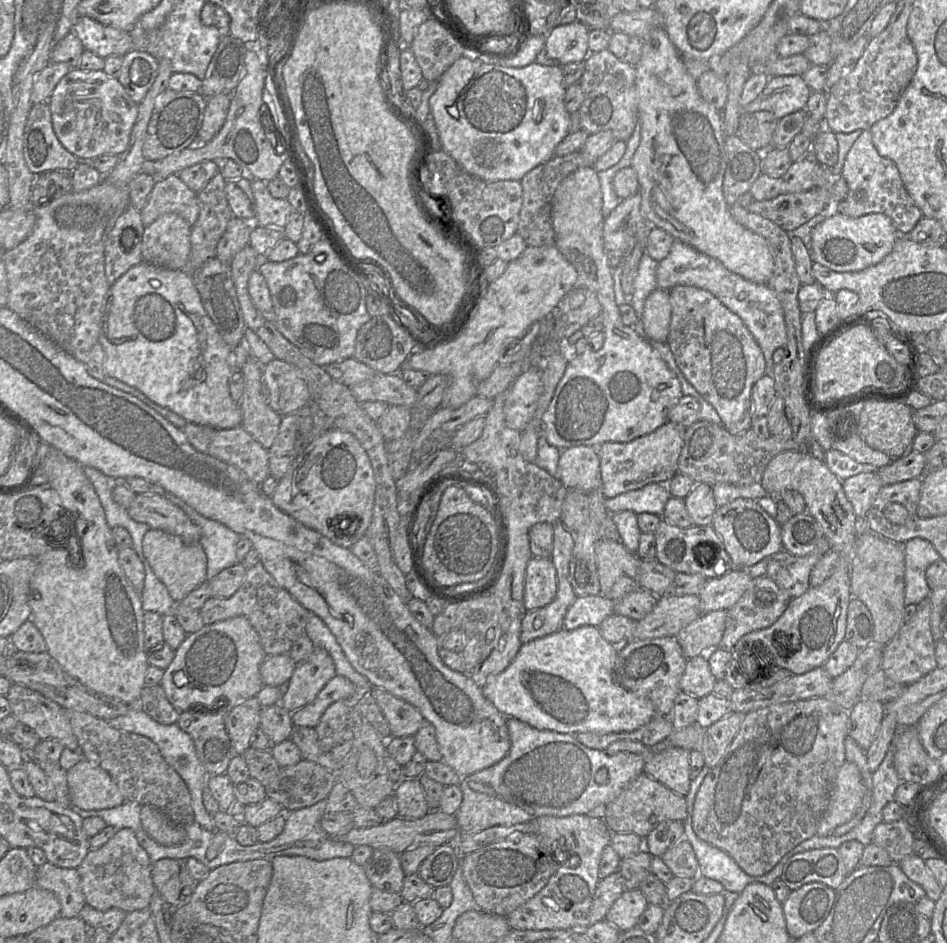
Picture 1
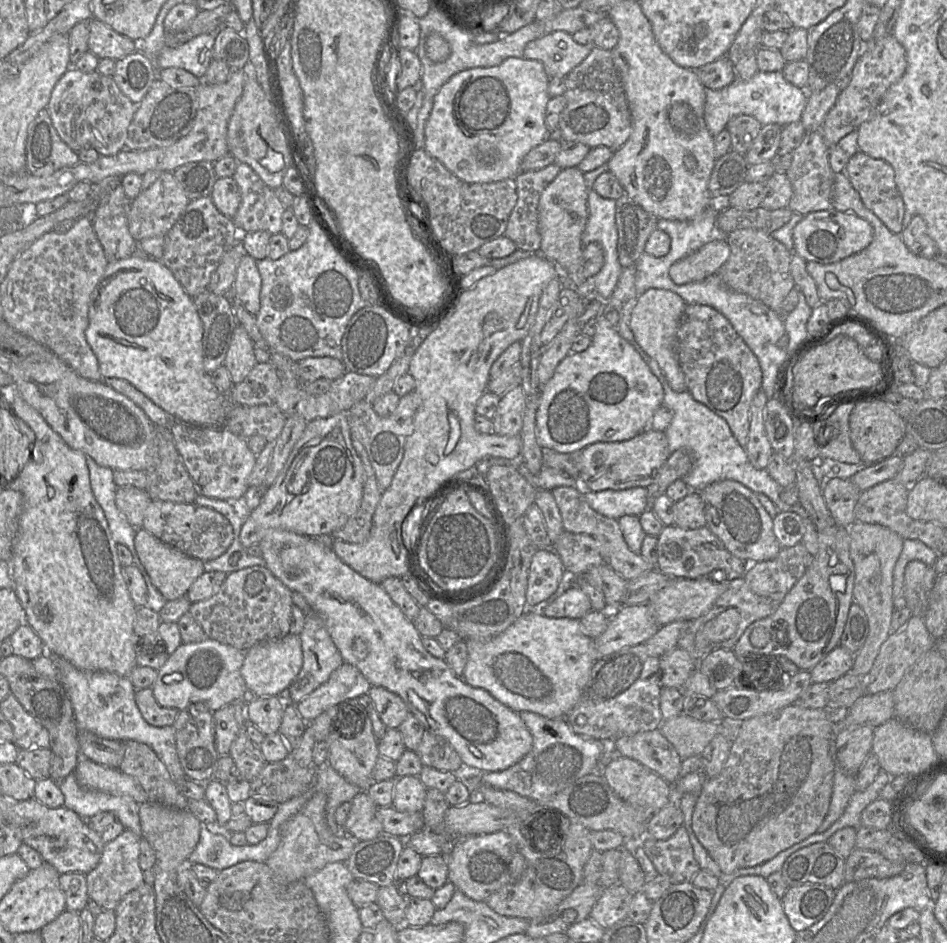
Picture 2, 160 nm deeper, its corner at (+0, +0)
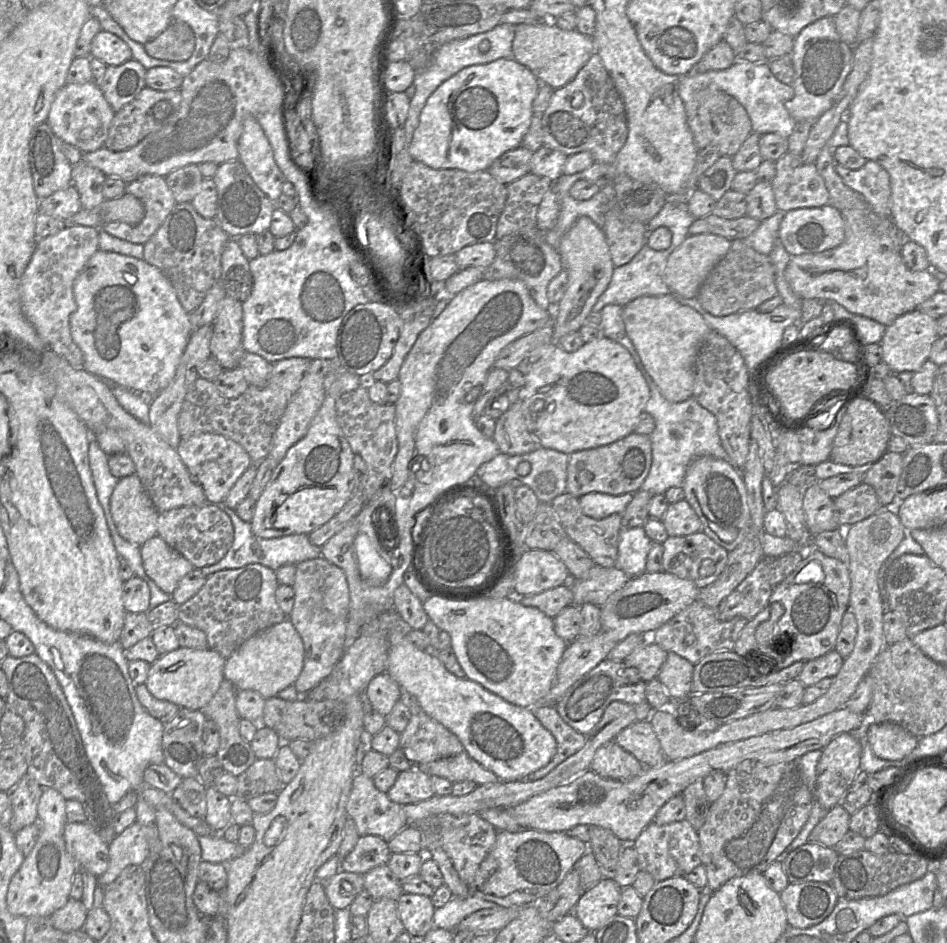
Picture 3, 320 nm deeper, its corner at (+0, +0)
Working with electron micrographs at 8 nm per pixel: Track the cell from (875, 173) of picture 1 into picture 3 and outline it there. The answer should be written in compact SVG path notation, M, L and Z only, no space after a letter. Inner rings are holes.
M868 160L857 170L837 163L835 169L844 184L859 193L875 214L891 218L890 175L882 166Z

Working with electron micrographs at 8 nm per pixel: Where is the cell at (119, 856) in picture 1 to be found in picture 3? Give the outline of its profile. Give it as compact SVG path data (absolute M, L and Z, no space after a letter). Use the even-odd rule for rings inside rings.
M137 822L116 835L109 844L109 867L98 876L98 885L106 887L130 865L142 865L149 855L152 829Z

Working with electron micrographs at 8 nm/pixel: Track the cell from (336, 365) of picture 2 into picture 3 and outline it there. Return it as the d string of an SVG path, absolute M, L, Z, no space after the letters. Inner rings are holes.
M289 358L276 361L272 364L272 370L266 384L262 387L249 385L248 389L235 399L223 397L215 384L209 380L198 378L190 385L181 411L178 416L178 430L181 438L188 438L202 433L213 433L227 437L239 445L249 455L253 464L265 459L272 447L275 432L285 412L287 404L293 394L298 390L300 382L309 368L310 361L307 358Z

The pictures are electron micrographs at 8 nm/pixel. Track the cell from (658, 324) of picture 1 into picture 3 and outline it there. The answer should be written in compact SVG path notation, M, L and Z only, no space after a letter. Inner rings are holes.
M671 294L642 296L623 307L626 334L641 362L668 401L683 402L693 395L694 364L699 347L712 330L693 308L681 304Z

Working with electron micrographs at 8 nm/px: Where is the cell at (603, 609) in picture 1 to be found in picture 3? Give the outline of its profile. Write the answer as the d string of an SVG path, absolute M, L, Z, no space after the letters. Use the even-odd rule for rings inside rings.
M565 584L542 593L519 597L524 606L536 607L548 617L554 618L564 608L573 605L570 585Z

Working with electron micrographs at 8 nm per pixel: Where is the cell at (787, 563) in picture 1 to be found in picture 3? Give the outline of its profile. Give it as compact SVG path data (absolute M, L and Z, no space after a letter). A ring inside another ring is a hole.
M796 549L781 556L763 556L745 579L717 607L717 617L721 621L742 617L752 620L769 603L769 598L777 587L798 566L804 551Z

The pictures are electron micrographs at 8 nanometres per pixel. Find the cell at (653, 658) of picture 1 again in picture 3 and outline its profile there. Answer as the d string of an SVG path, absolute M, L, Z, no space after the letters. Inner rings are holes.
M609 659L603 660L595 668L580 678L557 702L554 707L561 718L577 732L588 735L601 720L606 708L615 701L629 704L647 702L646 682L630 684L624 678L625 665Z

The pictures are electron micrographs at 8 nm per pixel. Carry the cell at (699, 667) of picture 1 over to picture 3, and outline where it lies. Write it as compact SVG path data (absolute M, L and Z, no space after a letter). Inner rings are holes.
M647 642L636 648L624 660L625 667L638 669L641 681L648 682L657 675L666 661L668 652L653 642Z

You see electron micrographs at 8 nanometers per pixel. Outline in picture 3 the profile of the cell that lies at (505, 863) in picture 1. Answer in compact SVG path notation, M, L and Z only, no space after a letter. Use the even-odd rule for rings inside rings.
M479 813L461 816L438 814L408 826L415 826L420 832L423 853L428 853L436 848L441 848L446 852L459 878L466 885L470 885L474 880L481 862L492 849L498 834L498 830L485 821Z

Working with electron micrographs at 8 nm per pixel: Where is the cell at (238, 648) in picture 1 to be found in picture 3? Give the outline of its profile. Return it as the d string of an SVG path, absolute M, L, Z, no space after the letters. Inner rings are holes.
M179 647L169 653L160 655L151 664L145 685L155 698L176 704L180 708L202 710L213 698L224 680L226 659L218 652L206 649Z

